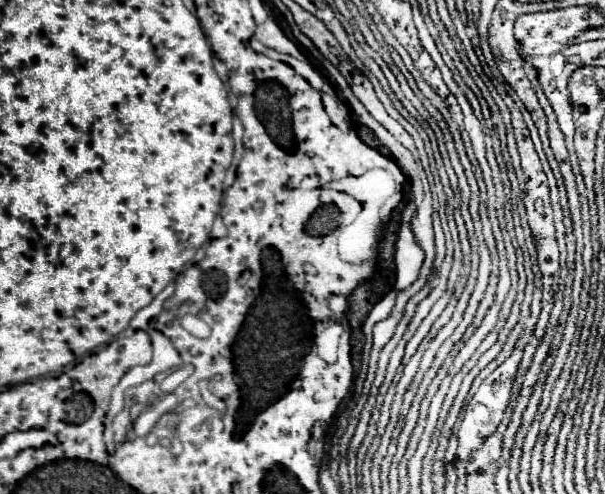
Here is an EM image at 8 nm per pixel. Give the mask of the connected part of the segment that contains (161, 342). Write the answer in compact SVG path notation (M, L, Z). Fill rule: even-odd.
M147 329L147 333L153 343L153 359L149 365L143 365L143 367L139 367L139 371L135 371L137 381L141 379L137 385L141 385L147 379L153 379L157 373L181 367L181 357L179 357L177 349L173 347L173 343L155 329Z

